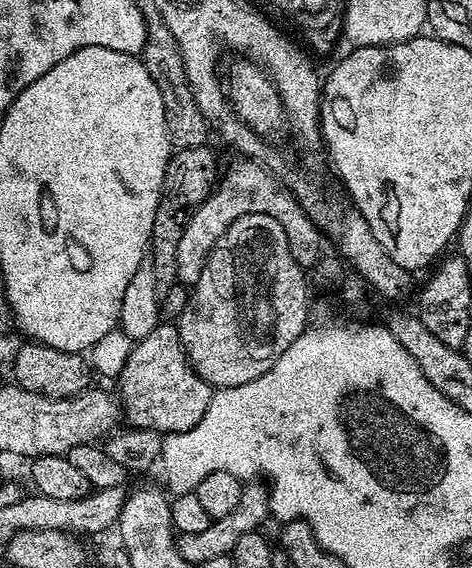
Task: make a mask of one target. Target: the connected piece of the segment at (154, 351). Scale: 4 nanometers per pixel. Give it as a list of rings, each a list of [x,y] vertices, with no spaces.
[[[162,324],[141,342],[133,343],[131,356],[127,356],[127,364],[119,379],[121,394],[119,406],[130,427],[139,430],[155,430],[158,434],[182,434],[199,420],[203,420],[203,412],[207,412],[207,404],[211,404],[214,387],[193,371],[189,358],[185,354],[183,344],[179,340],[176,325]]]

